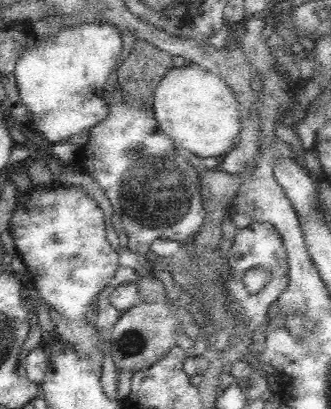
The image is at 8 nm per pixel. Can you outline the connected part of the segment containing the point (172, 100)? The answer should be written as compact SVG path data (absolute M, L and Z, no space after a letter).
M194 64L193 67L171 68L162 77L154 93L154 115L163 132L173 140L175 147L185 147L199 157L223 157L236 143L240 132L241 107L229 86L221 77Z

